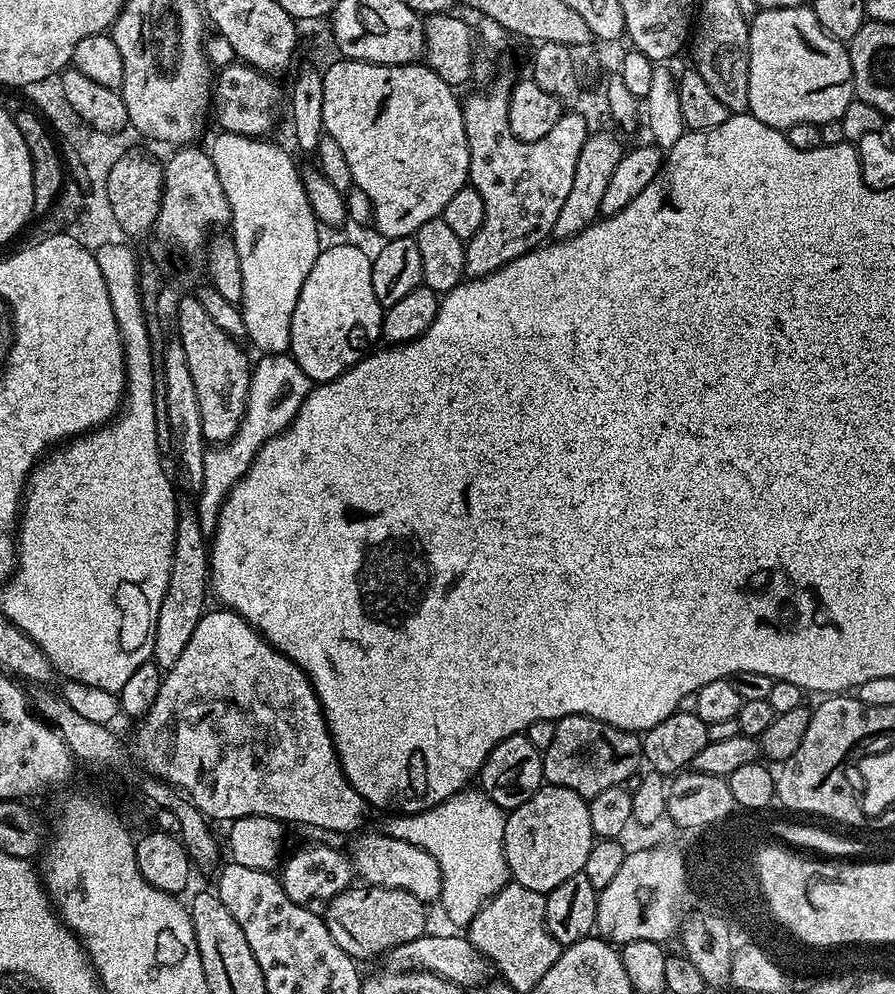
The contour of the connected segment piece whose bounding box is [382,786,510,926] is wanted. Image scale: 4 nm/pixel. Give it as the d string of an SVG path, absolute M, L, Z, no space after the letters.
M469 786L425 812L392 814L387 818L383 835L410 842L410 846L426 850L438 862L438 870L442 870L438 904L444 907L444 916L450 923L469 925L480 908L510 882L504 853L506 812L479 787Z

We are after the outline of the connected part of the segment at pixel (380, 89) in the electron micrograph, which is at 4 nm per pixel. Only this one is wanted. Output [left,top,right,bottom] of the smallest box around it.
[322,59,470,240]

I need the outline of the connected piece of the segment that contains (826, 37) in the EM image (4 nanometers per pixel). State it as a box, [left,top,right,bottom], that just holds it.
[747,7,854,130]

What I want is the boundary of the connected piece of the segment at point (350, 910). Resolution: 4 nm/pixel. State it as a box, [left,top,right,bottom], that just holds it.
[322,886,428,962]

